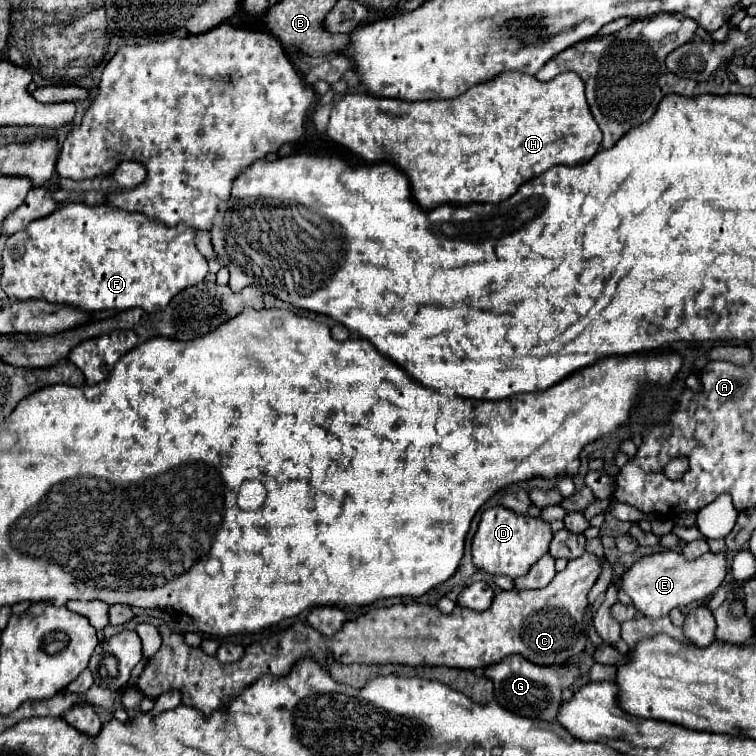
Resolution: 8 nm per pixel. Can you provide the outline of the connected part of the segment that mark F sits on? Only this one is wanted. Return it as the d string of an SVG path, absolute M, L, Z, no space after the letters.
M67 202L53 214L33 220L25 230L11 236L3 250L1 286L15 300L47 300L55 304L75 306L87 312L141 308L149 314L165 310L167 302L179 290L203 282L207 276L207 260L195 248L193 228L177 224L173 228L151 222L143 214L129 214L109 206L87 206L83 202Z

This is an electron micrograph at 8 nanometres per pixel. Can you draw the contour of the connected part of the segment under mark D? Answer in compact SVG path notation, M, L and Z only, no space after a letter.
M495 506L491 510L485 510L479 522L479 528L473 536L471 544L471 556L477 570L483 570L491 576L509 576L519 578L527 574L527 570L543 556L547 554L547 546L553 538L553 532L549 528L549 522L533 516L515 514L503 506Z

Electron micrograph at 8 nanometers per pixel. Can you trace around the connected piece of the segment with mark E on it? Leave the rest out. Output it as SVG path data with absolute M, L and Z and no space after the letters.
M663 550L649 556L641 556L633 566L629 566L619 582L619 592L625 592L637 612L645 618L663 618L673 608L687 606L695 600L705 600L713 594L713 590L723 582L727 572L727 558L721 554L707 552L701 558L689 562L681 556L679 550Z

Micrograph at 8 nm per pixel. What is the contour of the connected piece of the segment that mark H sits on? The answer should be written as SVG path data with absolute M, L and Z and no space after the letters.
M507 70L491 82L473 86L451 100L405 102L399 98L379 98L367 92L345 94L331 110L327 136L367 162L393 160L399 154L399 168L411 178L413 198L425 210L437 204L497 204L551 166L587 162L601 148L599 124L591 116L583 80L575 72L563 72L549 82L539 82L535 76Z

